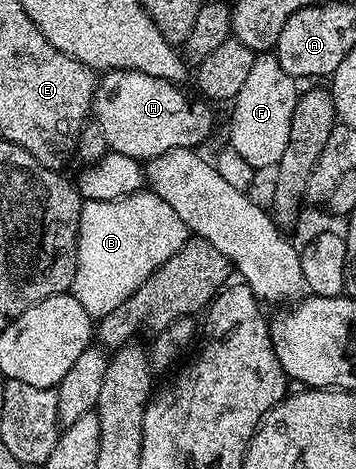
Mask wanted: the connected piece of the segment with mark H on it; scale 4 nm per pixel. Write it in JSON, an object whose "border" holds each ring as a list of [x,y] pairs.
{"border":[[[118,69],[104,72],[97,84],[97,92],[93,94],[92,114],[106,137],[108,150],[138,161],[150,161],[184,147],[200,148],[200,143],[213,131],[213,111],[204,98],[188,99],[177,87],[180,86],[174,80],[151,77],[142,71]]]}

